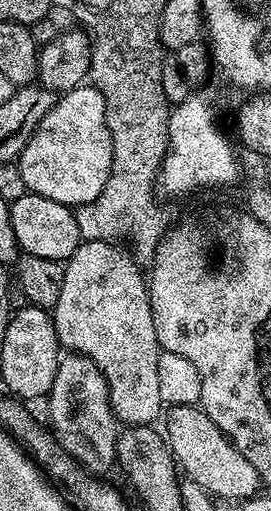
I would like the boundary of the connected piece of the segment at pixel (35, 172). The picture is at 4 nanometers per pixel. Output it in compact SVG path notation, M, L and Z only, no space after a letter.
M83 84L75 90L67 90L55 101L44 120L40 120L36 132L32 132L28 144L24 144L24 152L18 157L16 165L31 194L48 196L48 200L56 200L71 208L95 200L103 191L112 168L112 136L108 132L104 96L100 96L93 84Z

